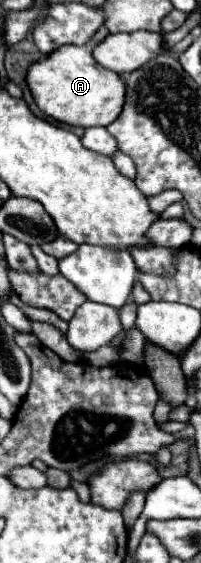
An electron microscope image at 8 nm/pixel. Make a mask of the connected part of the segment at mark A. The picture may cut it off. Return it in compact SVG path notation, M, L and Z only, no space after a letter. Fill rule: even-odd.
M102 26L94 34L94 40L90 40L90 44L84 44L82 48L78 46L58 48L58 52L50 56L50 60L46 60L44 56L40 62L30 66L28 86L34 94L38 108L44 114L68 126L82 126L82 128L108 126L120 116L126 100L126 82L120 78L120 74L102 68L92 56L94 46L98 46L98 42L102 42L108 34L110 32Z

